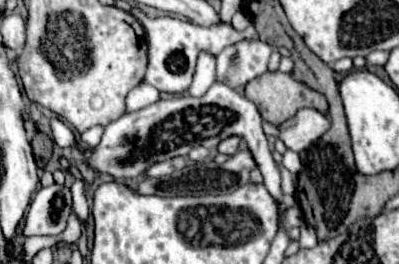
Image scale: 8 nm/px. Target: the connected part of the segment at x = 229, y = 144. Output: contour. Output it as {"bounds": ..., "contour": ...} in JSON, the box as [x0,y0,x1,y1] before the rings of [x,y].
{"bounds":[218,136,240,154],"contour":[[[228,136],[228,138],[224,138],[224,140],[218,144],[218,152],[224,152],[224,154],[236,154],[238,144],[240,144],[240,138],[238,138],[238,136]]]}

